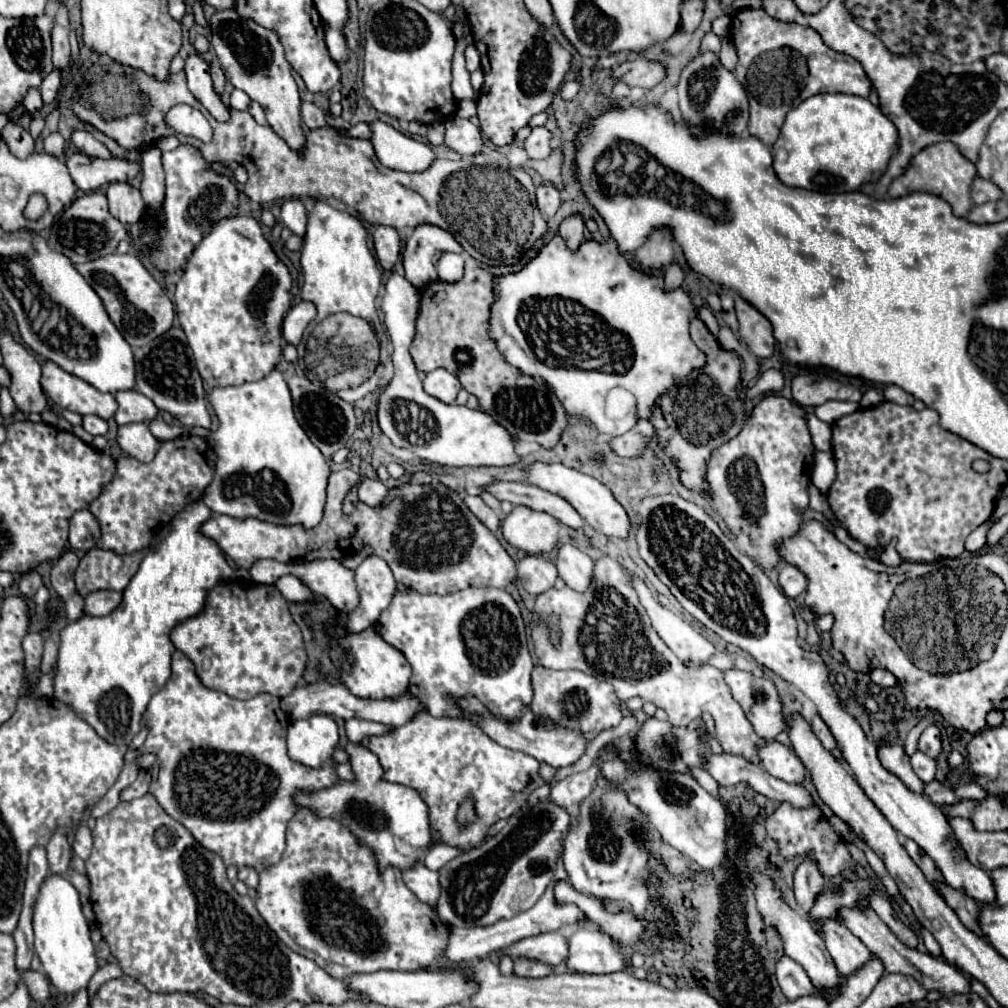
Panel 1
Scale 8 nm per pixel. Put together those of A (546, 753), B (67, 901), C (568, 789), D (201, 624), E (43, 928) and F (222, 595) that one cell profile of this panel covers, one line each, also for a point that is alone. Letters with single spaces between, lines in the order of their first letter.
A
B E
C
D F

